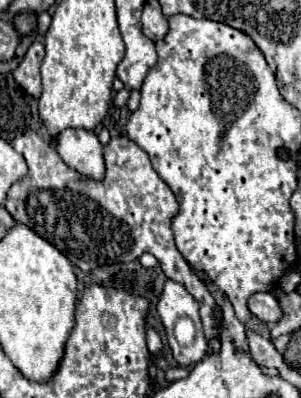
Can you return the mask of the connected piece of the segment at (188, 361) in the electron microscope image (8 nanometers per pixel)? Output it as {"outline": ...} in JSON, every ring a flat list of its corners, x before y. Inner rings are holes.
{"outline":[[167,280,165,288,163,288,163,294,157,302,157,312,159,312,161,324,165,326,165,334,167,334,167,342,169,342,169,348,173,352,173,358,183,366,197,364,209,352,207,340,203,336,203,326,201,326,201,318,199,318,197,300,183,288,183,284]]}

